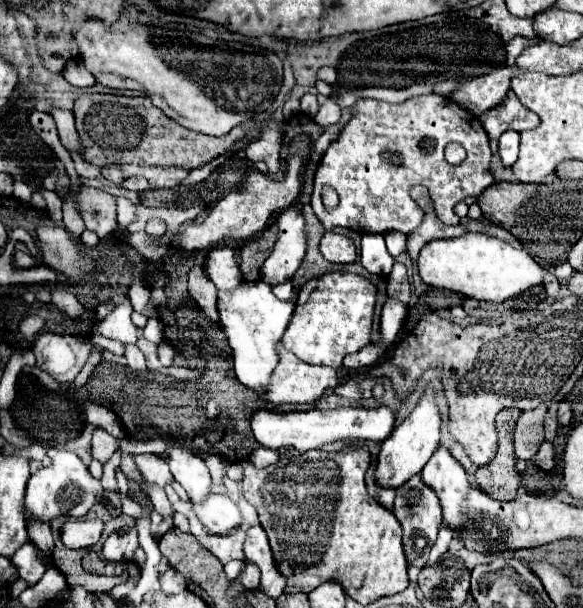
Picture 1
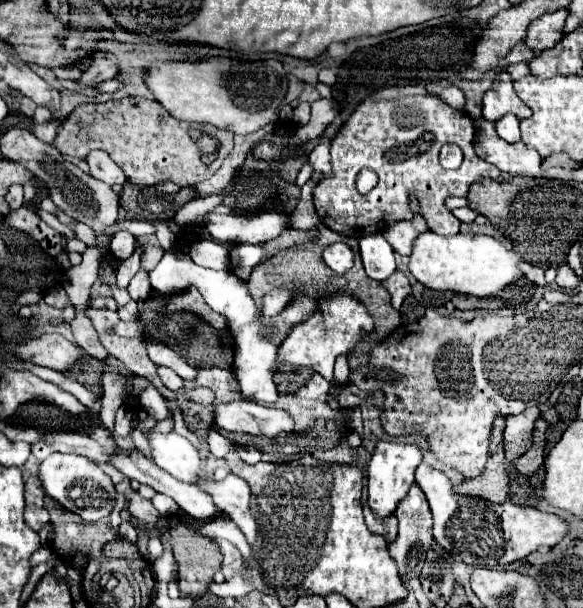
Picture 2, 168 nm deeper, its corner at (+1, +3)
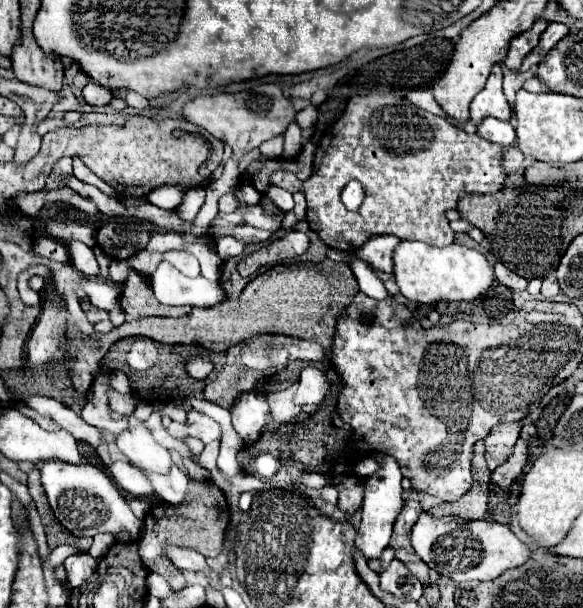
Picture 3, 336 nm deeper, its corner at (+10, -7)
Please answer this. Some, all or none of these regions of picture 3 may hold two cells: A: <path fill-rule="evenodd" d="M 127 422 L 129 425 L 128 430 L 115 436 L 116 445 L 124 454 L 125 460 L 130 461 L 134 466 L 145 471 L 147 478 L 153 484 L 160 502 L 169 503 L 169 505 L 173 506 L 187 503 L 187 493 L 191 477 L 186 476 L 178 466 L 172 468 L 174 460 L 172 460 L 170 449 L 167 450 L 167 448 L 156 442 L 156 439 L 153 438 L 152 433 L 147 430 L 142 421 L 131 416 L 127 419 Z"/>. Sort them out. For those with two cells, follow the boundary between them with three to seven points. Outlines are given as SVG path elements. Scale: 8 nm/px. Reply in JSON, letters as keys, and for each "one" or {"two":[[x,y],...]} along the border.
{"A":{"two":[[171,467],[167,473],[162,474],[145,471]]}}

